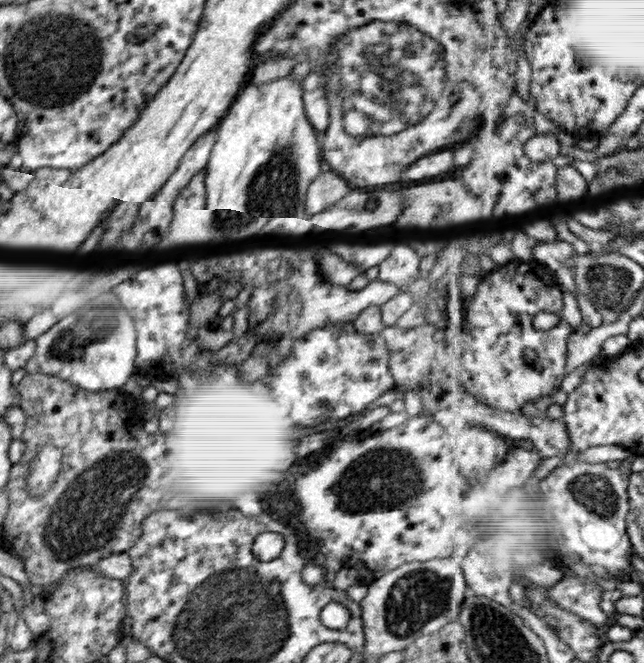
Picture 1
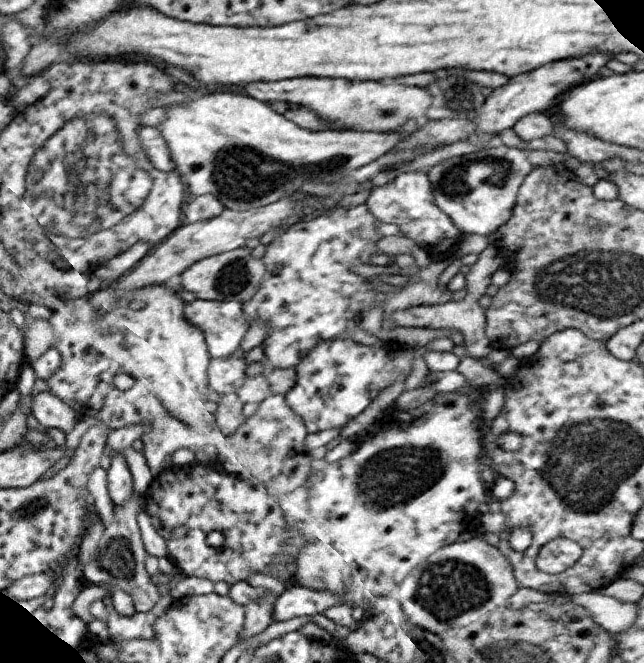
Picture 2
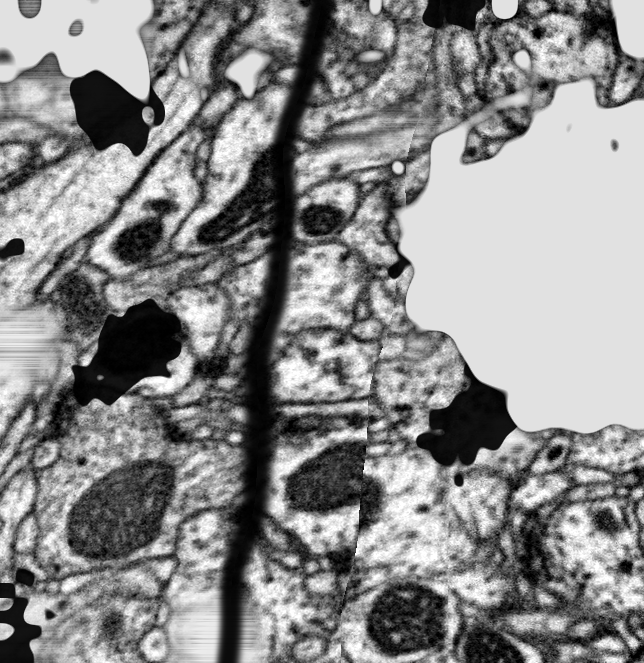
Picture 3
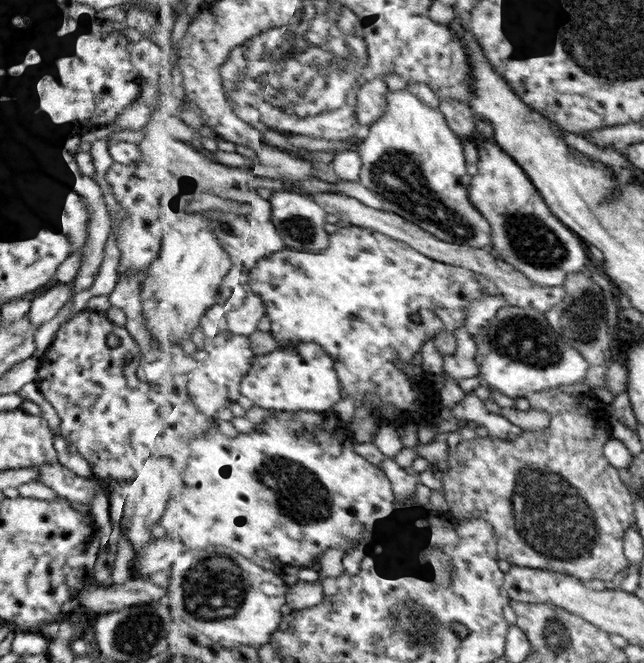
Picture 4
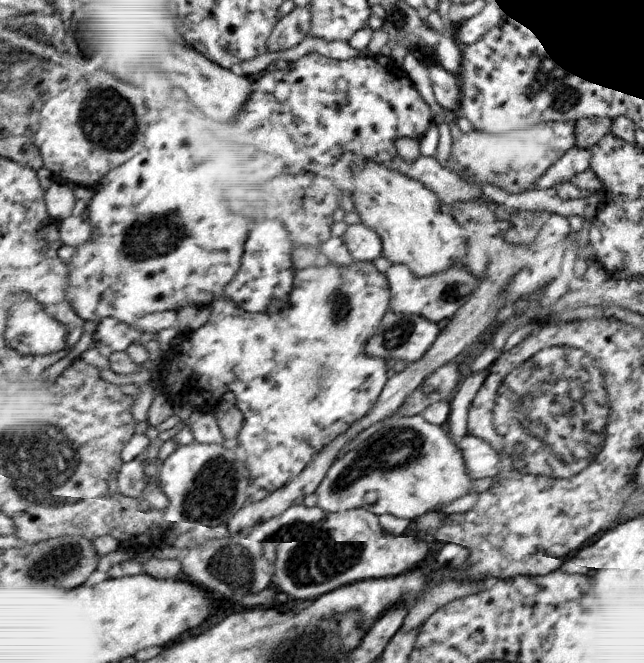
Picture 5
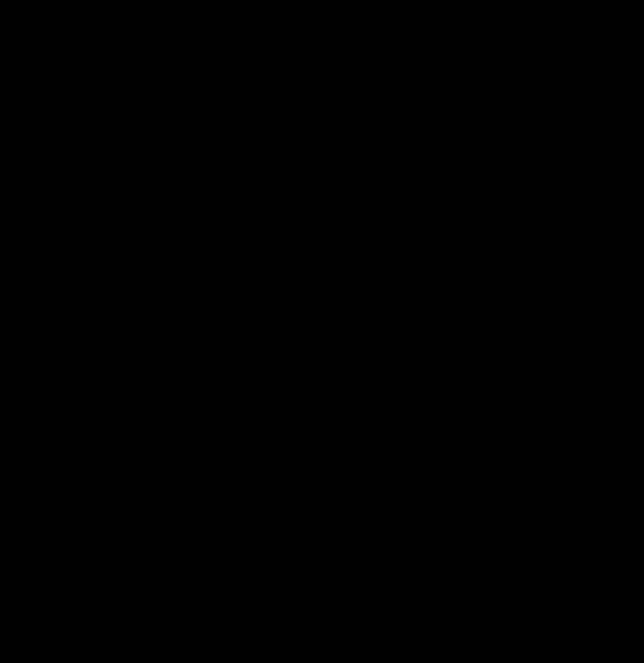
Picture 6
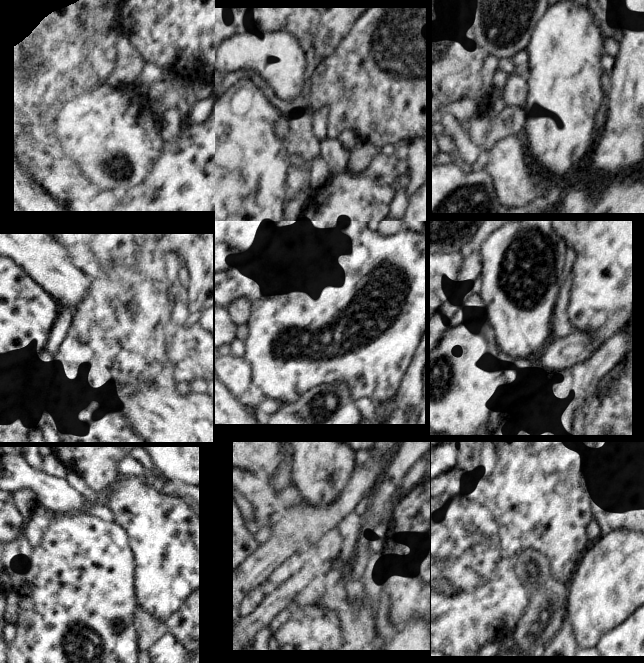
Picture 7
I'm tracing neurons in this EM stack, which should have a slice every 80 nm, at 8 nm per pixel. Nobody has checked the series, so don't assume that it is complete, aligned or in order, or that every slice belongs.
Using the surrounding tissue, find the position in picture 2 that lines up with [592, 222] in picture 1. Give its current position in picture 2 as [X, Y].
[81, 507]

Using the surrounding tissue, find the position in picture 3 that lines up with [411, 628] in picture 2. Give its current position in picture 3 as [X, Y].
[469, 618]

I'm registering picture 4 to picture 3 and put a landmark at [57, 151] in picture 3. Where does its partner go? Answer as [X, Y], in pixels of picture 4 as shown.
[606, 153]

